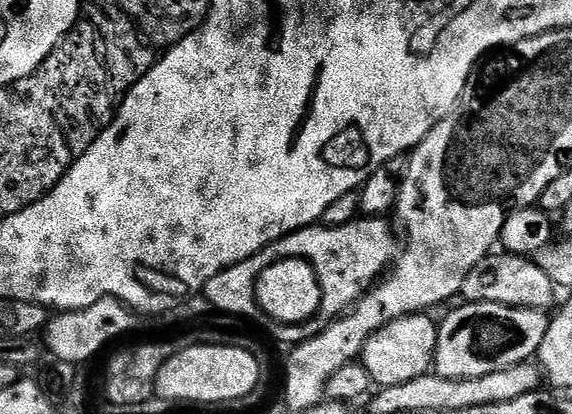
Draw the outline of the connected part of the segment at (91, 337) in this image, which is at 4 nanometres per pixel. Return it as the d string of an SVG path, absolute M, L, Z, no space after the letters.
M107 298L87 308L71 312L62 310L47 319L44 329L44 348L54 360L85 366L93 356L98 356L113 340L126 336L134 328L135 313L121 300Z

